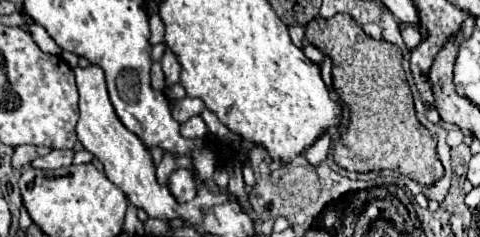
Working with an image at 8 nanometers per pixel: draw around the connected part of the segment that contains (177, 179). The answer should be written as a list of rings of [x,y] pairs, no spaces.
[[[177,168],[171,172],[167,186],[179,204],[185,204],[197,194],[197,178],[193,168]]]

